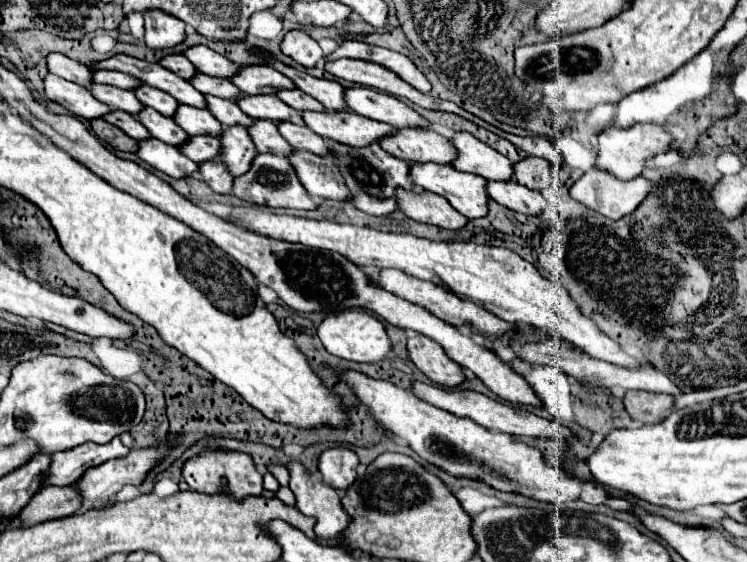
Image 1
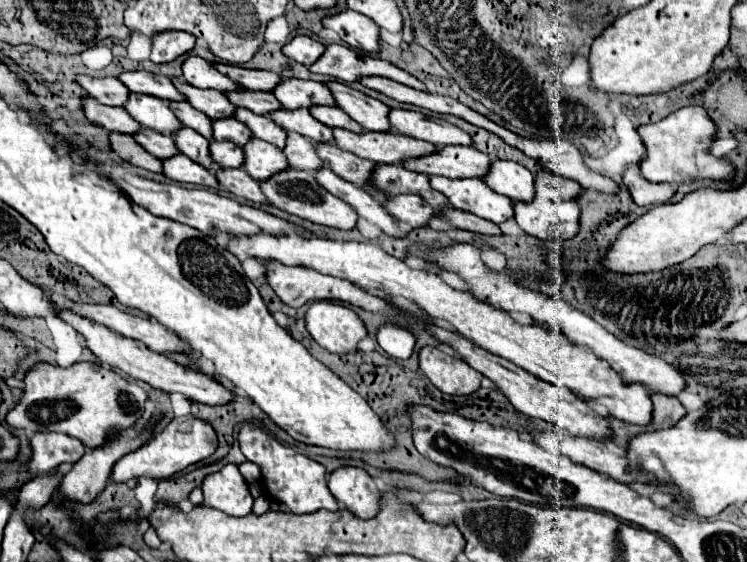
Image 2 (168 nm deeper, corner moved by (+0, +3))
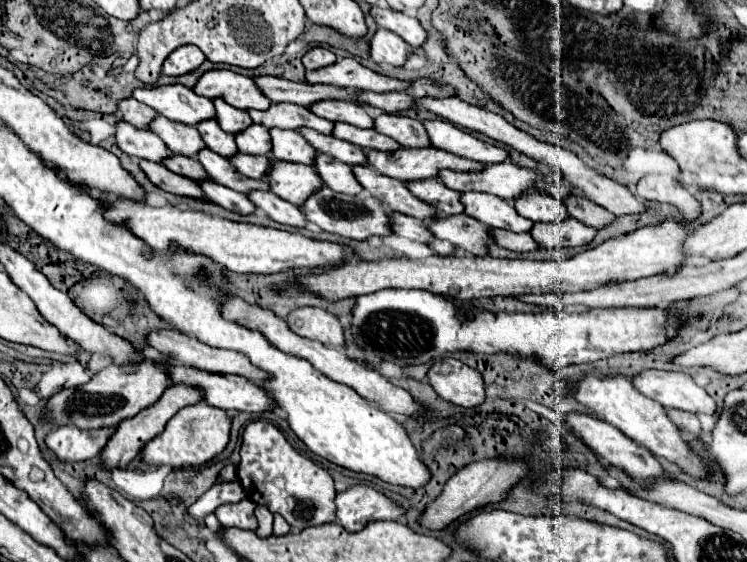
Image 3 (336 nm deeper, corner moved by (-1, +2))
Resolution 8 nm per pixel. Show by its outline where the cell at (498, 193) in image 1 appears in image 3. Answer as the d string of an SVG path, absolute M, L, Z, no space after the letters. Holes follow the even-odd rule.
M563 221L561 225L533 225L531 235L535 241L539 241L541 247L577 247L587 245L595 237L595 229L589 229L587 225L581 225L579 221Z

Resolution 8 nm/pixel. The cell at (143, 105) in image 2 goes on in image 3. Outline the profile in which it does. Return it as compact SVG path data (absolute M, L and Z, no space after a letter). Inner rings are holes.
M161 115L153 121L151 131L157 133L165 141L165 145L169 147L171 153L197 159L197 153L201 149L205 149L205 143L195 127L173 125L173 123L165 121L165 117L161 117Z

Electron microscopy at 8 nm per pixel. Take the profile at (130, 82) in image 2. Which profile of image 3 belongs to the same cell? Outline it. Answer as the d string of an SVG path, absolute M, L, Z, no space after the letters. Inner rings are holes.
M165 85L153 89L135 89L133 97L165 115L169 121L183 125L199 125L201 121L215 119L215 105L205 97L197 97L183 85Z

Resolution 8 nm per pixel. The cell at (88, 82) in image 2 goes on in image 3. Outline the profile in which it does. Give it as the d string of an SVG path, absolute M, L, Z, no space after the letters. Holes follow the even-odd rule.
M133 97L119 101L119 111L123 113L123 119L127 123L131 123L133 127L137 127L137 129L149 129L149 125L157 117L155 109L151 109L149 105L143 105L139 101L135 101Z

